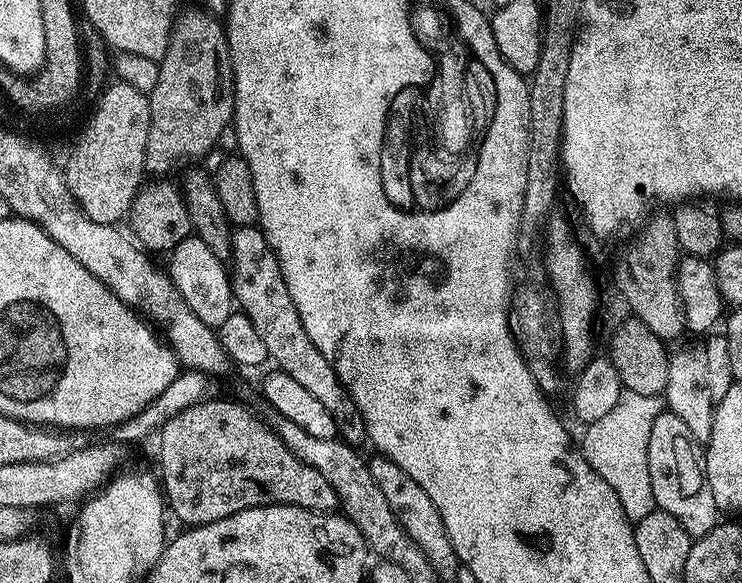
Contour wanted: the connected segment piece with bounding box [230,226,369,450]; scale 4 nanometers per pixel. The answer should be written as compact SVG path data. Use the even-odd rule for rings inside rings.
M240 226L233 231L230 279L232 281L232 295L239 311L250 318L250 322L260 339L261 349L267 355L268 352L272 355L272 360L276 363L273 365L278 366L279 371L290 374L290 378L294 378L294 382L298 382L301 386L306 386L306 390L310 390L310 394L314 394L314 398L318 398L318 402L322 402L322 406L326 406L326 411L330 413L330 418L334 418L334 426L339 439L350 445L351 448L363 449L363 444L367 445L369 438L366 422L362 418L362 410L358 410L354 398L342 386L333 361L324 357L322 350L318 350L318 346L314 346L314 342L310 342L310 334L306 332L306 326L302 326L302 318L294 306L294 298L290 298L286 282L282 279L282 270L280 269L278 258L274 254L274 250L270 250L270 246L259 227Z

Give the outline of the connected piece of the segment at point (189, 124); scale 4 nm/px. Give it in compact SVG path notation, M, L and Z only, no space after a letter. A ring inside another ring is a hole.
M181 11L175 17L172 25L172 32L168 36L168 49L166 54L158 61L160 69L158 70L158 82L154 85L154 90L147 93L148 101L150 102L150 134L146 142L146 150L144 151L144 170L145 173L152 172L168 172L175 164L180 164L183 160L192 160L195 156L204 156L216 143L220 140L220 135L224 131L229 131L232 123L232 111L234 110L234 86L232 85L232 59L228 53L228 33L225 25L220 24L211 16L213 13L208 12L184 12Z

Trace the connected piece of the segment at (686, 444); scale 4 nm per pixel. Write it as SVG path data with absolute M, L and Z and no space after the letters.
M669 410L654 418L648 447L650 486L654 486L654 498L659 511L670 514L682 522L689 536L697 538L707 534L718 523L718 511L707 481L705 449L696 440L689 427Z

